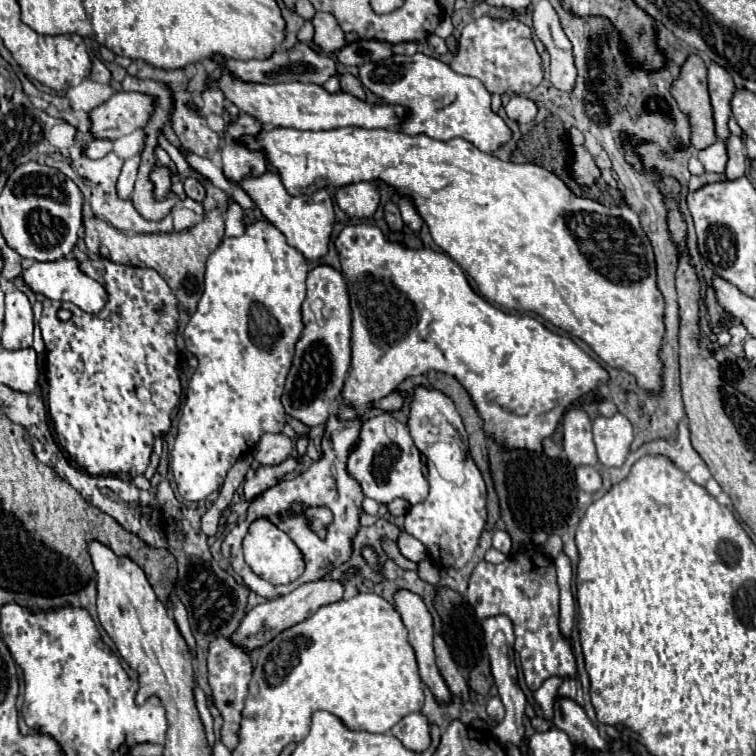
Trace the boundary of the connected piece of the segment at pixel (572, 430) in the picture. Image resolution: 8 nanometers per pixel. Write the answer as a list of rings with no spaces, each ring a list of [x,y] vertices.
[[[569,408],[563,416],[563,452],[573,466],[597,462],[591,420],[581,408]]]

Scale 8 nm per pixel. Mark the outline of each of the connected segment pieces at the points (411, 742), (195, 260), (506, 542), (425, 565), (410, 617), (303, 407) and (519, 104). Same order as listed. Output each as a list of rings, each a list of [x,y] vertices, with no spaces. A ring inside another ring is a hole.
[[[421,712],[407,714],[399,724],[395,724],[391,728],[391,734],[395,738],[399,738],[405,748],[409,748],[409,750],[413,750],[417,754],[427,750],[429,744],[431,744],[429,722],[427,722],[427,718]]]
[[[213,208],[193,228],[183,230],[183,232],[167,232],[167,234],[125,234],[113,228],[111,224],[99,220],[97,216],[83,218],[83,228],[85,228],[85,244],[89,252],[99,254],[99,250],[105,248],[107,258],[111,262],[139,266],[139,268],[147,266],[147,268],[157,270],[167,280],[167,284],[179,298],[179,314],[181,314],[179,332],[183,332],[203,292],[203,274],[205,274],[207,256],[217,248],[217,244],[223,238],[223,228],[225,228],[223,212],[219,208]]]
[[[495,530],[495,534],[493,534],[493,548],[501,550],[503,554],[509,554],[511,538],[509,538],[509,534],[505,530]]]
[[[423,560],[419,562],[419,576],[421,580],[429,582],[429,584],[437,584],[439,582],[439,568],[433,560]]]
[[[407,588],[397,590],[397,592],[393,594],[393,598],[395,598],[395,608],[397,608],[397,612],[401,614],[403,624],[405,624],[407,630],[409,630],[409,644],[413,646],[413,650],[415,650],[415,654],[417,654],[417,664],[419,664],[419,674],[421,674],[423,684],[433,692],[435,700],[437,700],[441,706],[451,704],[451,702],[453,702],[453,694],[449,692],[449,688],[447,688],[447,684],[445,684],[445,680],[443,680],[443,676],[439,674],[439,668],[437,668],[437,664],[435,664],[435,652],[433,652],[433,618],[431,618],[431,612],[427,610],[423,598],[421,598],[419,594],[407,590]]]
[[[319,264],[309,270],[307,298],[301,312],[305,328],[295,344],[295,356],[281,402],[289,416],[307,426],[317,426],[327,422],[329,406],[339,396],[351,364],[351,308],[341,272],[329,264]]]
[[[511,96],[511,100],[505,104],[505,112],[517,124],[527,124],[535,118],[537,104],[525,96]]]

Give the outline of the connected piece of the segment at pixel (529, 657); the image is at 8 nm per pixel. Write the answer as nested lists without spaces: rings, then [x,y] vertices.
[[[535,548],[523,552],[521,556],[517,556],[517,560],[507,558],[503,564],[497,564],[497,566],[489,564],[489,562],[479,562],[469,578],[467,602],[475,608],[477,618],[487,618],[487,616],[497,616],[497,614],[505,614],[511,618],[513,628],[515,628],[515,650],[519,652],[521,668],[523,668],[529,690],[537,690],[541,686],[541,682],[553,674],[557,674],[561,678],[577,674],[571,644],[569,644],[569,640],[565,640],[561,636],[559,626],[557,626],[557,622],[559,622],[559,588],[557,588],[557,580],[555,580],[555,566],[547,556],[543,556]]]

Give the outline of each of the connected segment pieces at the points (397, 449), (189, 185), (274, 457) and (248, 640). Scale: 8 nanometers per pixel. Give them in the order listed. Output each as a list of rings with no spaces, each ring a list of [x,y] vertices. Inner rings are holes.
[[[387,412],[363,420],[359,442],[347,458],[347,472],[359,482],[363,494],[379,504],[389,504],[395,498],[403,498],[409,504],[419,504],[429,492],[427,480],[421,472],[421,454],[411,440],[409,428]]]
[[[183,178],[183,186],[185,186],[185,194],[189,196],[189,198],[193,198],[193,200],[203,200],[205,198],[205,190],[203,190],[203,186],[199,184],[199,180],[195,180],[195,178]]]
[[[263,434],[257,448],[255,448],[255,460],[259,464],[279,464],[283,462],[293,450],[293,442],[285,434]]]
[[[315,580],[315,582],[307,582],[307,584],[301,584],[299,588],[295,588],[291,594],[287,596],[281,596],[281,598],[275,598],[275,600],[267,600],[259,606],[255,606],[253,610],[249,610],[245,614],[245,618],[241,620],[239,628],[233,632],[231,640],[235,644],[241,644],[245,646],[247,650],[253,650],[257,646],[263,646],[267,644],[273,636],[277,636],[277,632],[283,632],[285,628],[293,626],[293,624],[299,624],[301,620],[309,618],[313,612],[317,612],[321,606],[325,604],[331,604],[331,602],[337,602],[341,600],[341,594],[343,594],[343,580]]]

